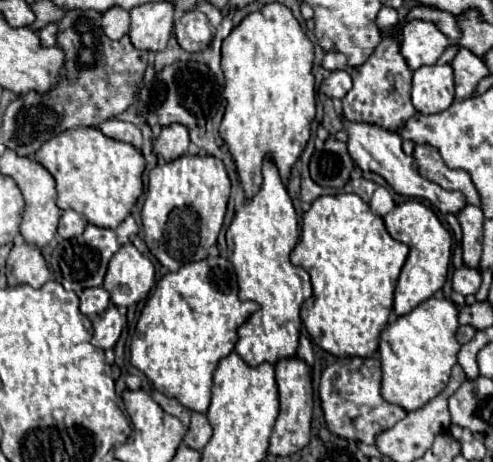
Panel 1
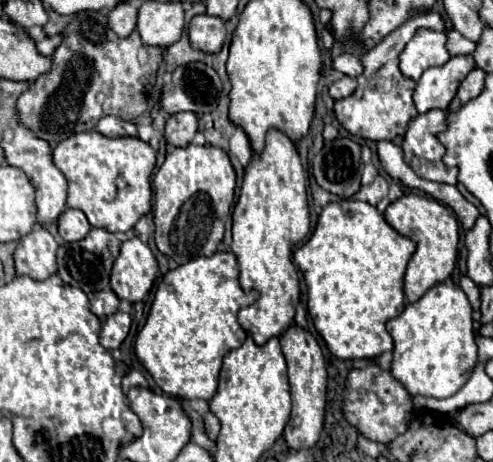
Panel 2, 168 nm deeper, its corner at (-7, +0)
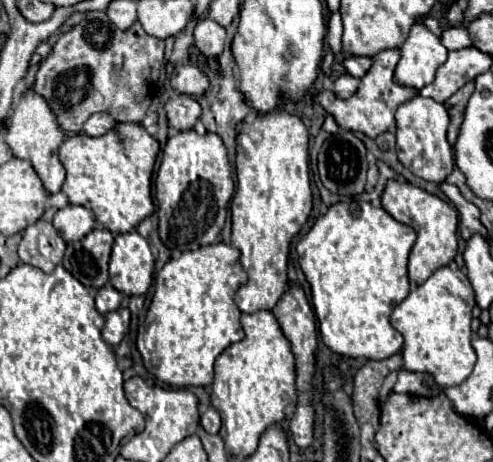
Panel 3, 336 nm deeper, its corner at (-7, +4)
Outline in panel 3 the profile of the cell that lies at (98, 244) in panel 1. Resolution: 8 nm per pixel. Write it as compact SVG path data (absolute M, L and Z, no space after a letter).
M106 229L90 231L82 241L68 243L64 267L86 287L100 289L108 283L108 259L114 235Z

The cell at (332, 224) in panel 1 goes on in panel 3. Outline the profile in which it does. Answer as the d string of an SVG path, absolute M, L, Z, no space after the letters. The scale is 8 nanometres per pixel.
M342 201L328 209L326 215L318 217L312 229L298 241L296 253L306 281L312 287L312 303L318 317L322 341L332 351L346 357L366 357L380 361L396 355L404 339L390 325L390 313L394 307L410 293L408 281L408 255L416 241L416 231L400 221L396 221L382 207L372 207L366 201Z

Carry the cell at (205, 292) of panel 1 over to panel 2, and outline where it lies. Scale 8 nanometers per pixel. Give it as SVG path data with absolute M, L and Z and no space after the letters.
M214 253L212 257L198 257L180 265L164 275L152 301L146 325L136 337L136 355L146 371L154 377L156 385L178 399L204 399L210 401L218 389L222 359L228 351L246 341L246 333L238 323L238 311L250 307L258 299L256 291L244 293L238 281L238 263L232 253Z

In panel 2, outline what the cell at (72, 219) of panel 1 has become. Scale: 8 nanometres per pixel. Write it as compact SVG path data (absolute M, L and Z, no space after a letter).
M66 209L58 219L58 233L68 243L84 239L84 235L88 235L88 231L90 231L90 223L82 211Z

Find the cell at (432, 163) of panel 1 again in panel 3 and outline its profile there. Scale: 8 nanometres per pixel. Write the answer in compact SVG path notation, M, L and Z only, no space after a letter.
M416 95L410 101L402 103L396 111L396 127L398 127L396 129L396 153L398 153L400 163L406 169L410 169L414 175L426 181L442 183L454 167L452 147L446 139L448 123L450 123L450 117L448 117L446 107L434 99L424 99Z

